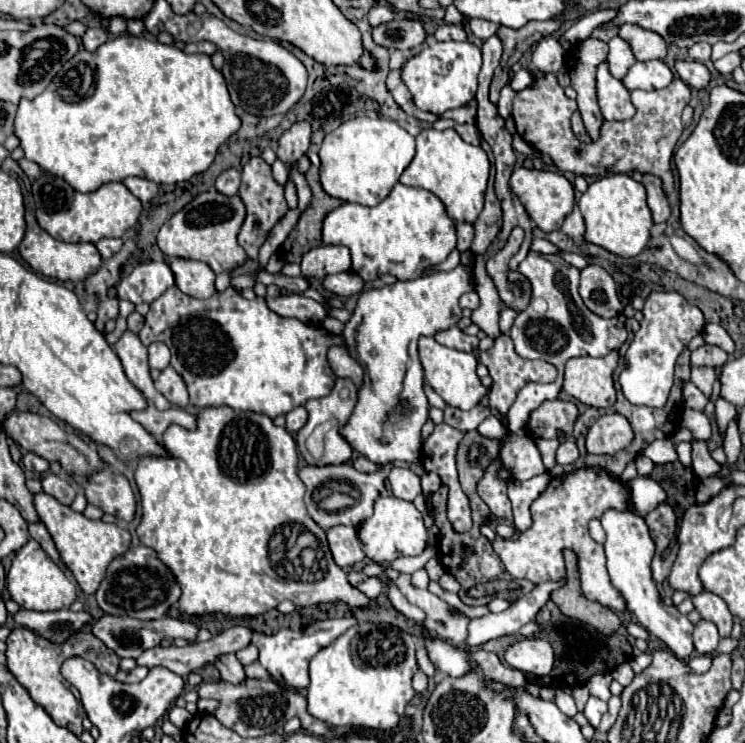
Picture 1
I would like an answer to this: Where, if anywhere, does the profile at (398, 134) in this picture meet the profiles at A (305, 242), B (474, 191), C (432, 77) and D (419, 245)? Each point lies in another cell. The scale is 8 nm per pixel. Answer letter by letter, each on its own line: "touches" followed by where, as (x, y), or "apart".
A: touches (325, 191)
B: touches (410, 160)
C: apart
D: touches (373, 205)

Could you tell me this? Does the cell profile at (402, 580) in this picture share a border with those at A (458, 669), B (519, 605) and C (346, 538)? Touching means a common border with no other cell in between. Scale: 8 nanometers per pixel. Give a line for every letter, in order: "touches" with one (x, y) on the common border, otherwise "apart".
A: touches (448, 639)
B: touches (467, 632)
C: apart

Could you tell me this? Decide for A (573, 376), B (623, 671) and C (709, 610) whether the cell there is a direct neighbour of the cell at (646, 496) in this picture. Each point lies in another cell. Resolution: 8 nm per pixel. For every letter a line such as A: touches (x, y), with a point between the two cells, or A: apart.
A: apart
B: apart
C: apart

